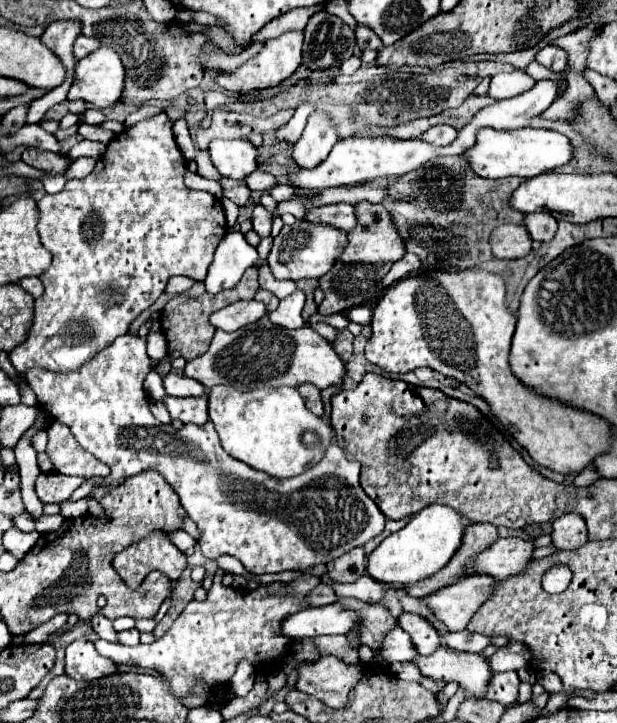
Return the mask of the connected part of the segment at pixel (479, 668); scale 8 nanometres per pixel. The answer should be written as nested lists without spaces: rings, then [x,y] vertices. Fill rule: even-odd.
[[[438,648],[438,652],[434,652],[434,656],[418,656],[416,660],[420,672],[428,678],[434,680],[456,680],[466,692],[472,694],[472,698],[484,698],[482,692],[486,690],[492,674],[488,668],[488,660],[482,658],[480,654],[468,654],[468,652],[458,652],[458,650],[446,650],[446,648]]]

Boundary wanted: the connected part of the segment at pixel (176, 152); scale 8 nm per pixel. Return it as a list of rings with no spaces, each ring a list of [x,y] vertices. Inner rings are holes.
[[[162,112],[158,116],[140,120],[138,124],[126,128],[124,132],[120,132],[118,136],[114,136],[104,152],[104,156],[98,160],[94,172],[82,180],[68,180],[64,190],[58,194],[46,194],[40,202],[38,202],[38,210],[40,210],[40,222],[38,222],[38,232],[42,238],[44,248],[52,254],[52,264],[50,268],[40,276],[42,284],[44,284],[44,294],[36,300],[34,306],[34,324],[32,330],[28,334],[28,340],[24,344],[20,344],[18,348],[14,348],[8,358],[14,366],[14,370],[18,374],[26,374],[28,370],[32,370],[34,366],[40,366],[44,370],[54,370],[54,372],[70,372],[70,370],[78,370],[82,364],[86,364],[86,360],[90,360],[92,356],[96,356],[100,350],[104,350],[106,346],[110,346],[118,336],[126,334],[130,324],[140,316],[140,312],[144,312],[146,308],[150,308],[158,296],[164,292],[166,282],[170,276],[180,274],[180,276],[188,276],[196,282],[204,282],[208,266],[212,264],[212,256],[216,246],[220,244],[222,236],[228,230],[224,212],[222,212],[222,204],[220,200],[216,200],[212,194],[208,192],[200,192],[200,190],[190,190],[184,186],[184,172],[186,172],[186,160],[176,144],[174,132],[172,132],[172,120]]]

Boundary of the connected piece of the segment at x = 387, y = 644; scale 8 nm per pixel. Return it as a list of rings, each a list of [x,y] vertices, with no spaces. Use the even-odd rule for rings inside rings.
[[[398,626],[388,632],[382,644],[382,656],[386,662],[414,662],[418,652],[414,648],[412,638]]]

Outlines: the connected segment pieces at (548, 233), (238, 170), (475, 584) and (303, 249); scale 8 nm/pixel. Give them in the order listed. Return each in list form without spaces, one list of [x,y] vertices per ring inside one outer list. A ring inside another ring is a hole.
[[[532,212],[532,214],[526,214],[524,226],[530,232],[532,240],[550,242],[556,234],[558,224],[556,224],[556,218],[550,216],[548,212]]]
[[[212,140],[208,152],[226,178],[244,180],[258,168],[258,148],[250,140]]]
[[[478,574],[466,580],[462,578],[460,582],[438,590],[436,594],[426,596],[424,600],[438,616],[438,620],[442,620],[452,632],[458,632],[466,628],[474,612],[492,596],[496,584],[498,578]]]
[[[296,220],[292,226],[284,226],[282,232],[274,238],[274,246],[268,254],[268,266],[278,280],[302,280],[302,278],[320,278],[324,276],[332,264],[342,254],[346,246],[346,234],[338,232],[330,226],[310,224],[304,220]]]

